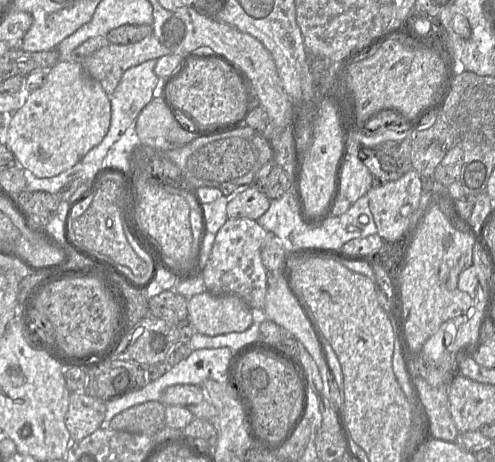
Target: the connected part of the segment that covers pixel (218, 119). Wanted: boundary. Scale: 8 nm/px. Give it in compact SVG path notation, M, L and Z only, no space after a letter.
M190 57L181 75L169 84L167 96L202 127L236 124L242 119L246 108L246 96L238 76L217 59Z

